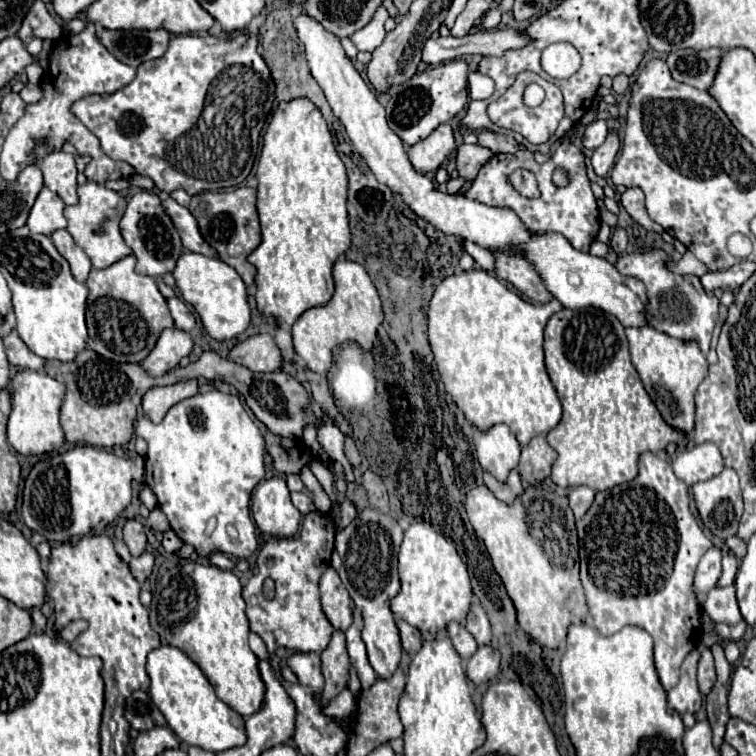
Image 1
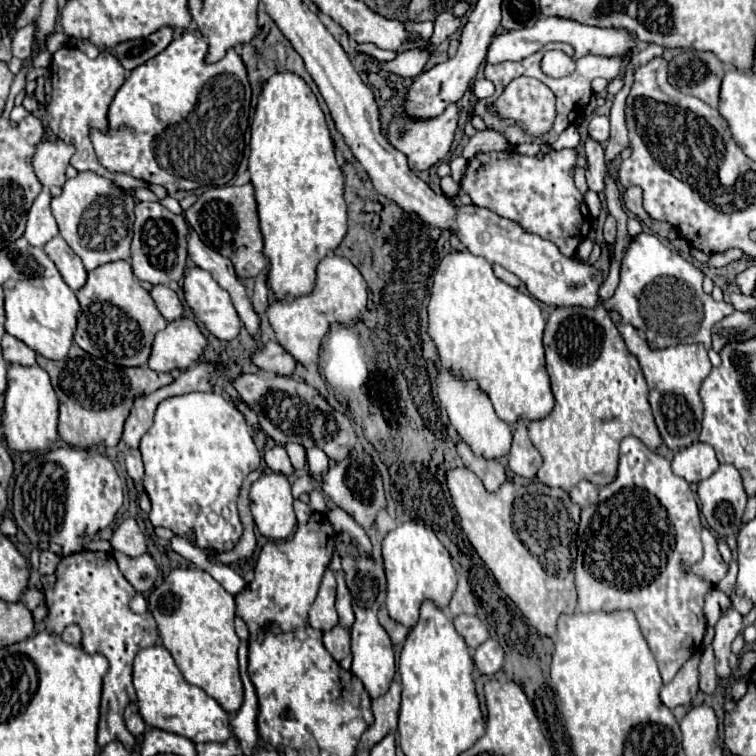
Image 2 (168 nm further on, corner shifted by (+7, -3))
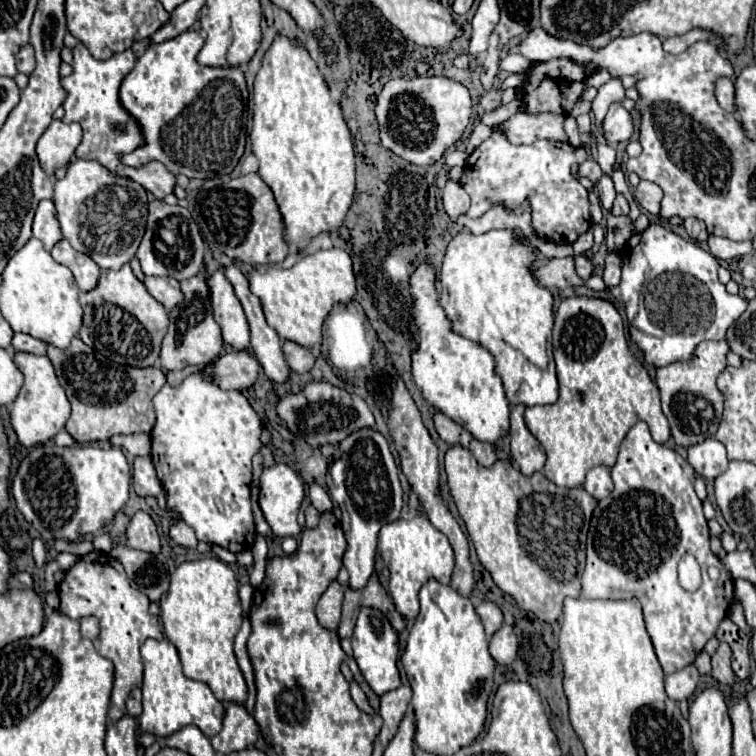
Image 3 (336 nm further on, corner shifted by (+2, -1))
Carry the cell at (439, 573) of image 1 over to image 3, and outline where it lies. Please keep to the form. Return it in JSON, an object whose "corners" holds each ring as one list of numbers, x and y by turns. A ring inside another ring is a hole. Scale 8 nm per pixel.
{"corners":[[414,516,412,520,390,522,380,530,378,538,380,538,380,552,382,552,384,566,390,570,388,590,394,600,394,606,406,620,412,622,420,610,420,604,418,604,420,586,430,578,450,584,452,572,454,572,452,546,448,538,444,538,444,534,440,534,440,530,436,530,426,516]]}

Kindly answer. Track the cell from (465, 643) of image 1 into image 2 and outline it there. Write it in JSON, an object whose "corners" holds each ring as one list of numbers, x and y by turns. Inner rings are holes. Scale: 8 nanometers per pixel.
{"corners":[[459,614,453,620,453,624,455,624,457,632,465,638,465,642,471,650,475,650,479,644,483,644,489,638,489,632,487,632,485,624,473,614]]}

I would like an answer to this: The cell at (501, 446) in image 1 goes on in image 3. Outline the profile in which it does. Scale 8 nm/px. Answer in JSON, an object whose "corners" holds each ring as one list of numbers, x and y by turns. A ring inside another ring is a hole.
{"corners":[[420,266,410,278,414,296,414,316,420,334,418,352,412,354,412,374,416,386,422,390,428,404,436,406,442,414,464,426,478,442,496,444,510,432,510,406,504,396,500,378,496,378,494,362,488,350,480,344,454,334,448,318,438,304,436,278,430,266]]}

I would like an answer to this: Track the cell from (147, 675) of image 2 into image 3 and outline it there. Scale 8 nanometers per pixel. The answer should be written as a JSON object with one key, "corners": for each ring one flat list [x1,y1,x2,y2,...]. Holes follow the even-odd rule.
{"corners":[[146,640,142,646,144,660,144,684,142,684,142,714,140,714,140,730,150,732,156,738,166,738,176,730,194,724,202,730,204,736,212,738,222,730,224,706,208,684,190,680,182,674,182,664,176,646,170,640]]}

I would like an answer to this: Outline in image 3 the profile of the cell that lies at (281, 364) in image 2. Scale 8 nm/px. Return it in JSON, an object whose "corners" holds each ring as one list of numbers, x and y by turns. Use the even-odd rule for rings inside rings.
{"corners":[[284,342,282,344,282,352,284,352,284,360,288,364,288,368,292,372,298,372,298,374,304,374,308,372,312,366,314,366,314,356,308,348,296,344,296,342]]}

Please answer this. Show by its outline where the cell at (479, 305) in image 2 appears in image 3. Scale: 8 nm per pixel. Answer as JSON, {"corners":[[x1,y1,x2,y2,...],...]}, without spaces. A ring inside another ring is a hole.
{"corners":[[490,230,486,234,458,234,448,244,442,270,440,270,440,306,444,308,450,326,456,334,478,342,486,348,496,364,496,374,504,384,508,404,554,404,558,400,556,372,550,370,548,342,552,342,552,294,538,286,530,274,530,264,536,260,532,246,514,242,508,230]]}

